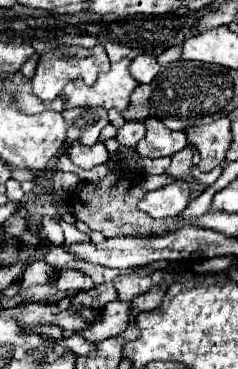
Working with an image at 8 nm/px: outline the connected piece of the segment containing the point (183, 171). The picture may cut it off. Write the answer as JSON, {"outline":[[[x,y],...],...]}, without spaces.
{"outline":[[[186,146],[172,156],[172,164],[166,170],[166,176],[170,176],[172,180],[186,180],[188,186],[192,186],[192,198],[200,196],[208,188],[192,176],[192,146]]]}

